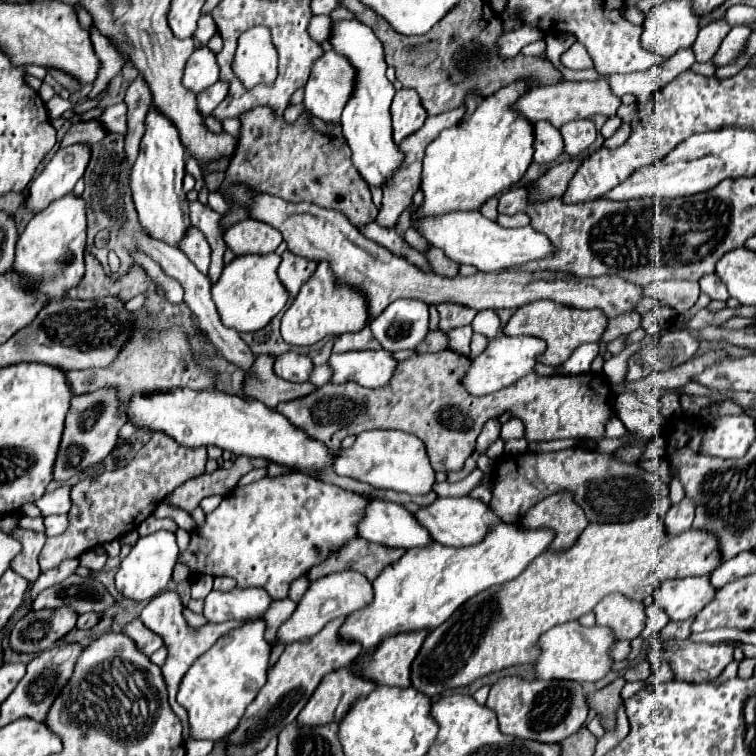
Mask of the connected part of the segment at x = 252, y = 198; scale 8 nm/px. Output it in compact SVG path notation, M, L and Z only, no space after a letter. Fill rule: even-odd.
M232 188L230 194L240 196L240 204L250 208L250 218L262 220L278 228L288 244L288 250L314 260L326 260L338 284L352 286L362 290L368 302L370 320L380 316L382 310L402 298L418 298L428 304L440 302L458 302L470 306L474 310L498 310L498 308L520 308L534 300L550 298L558 304L572 306L572 308L602 308L608 318L616 318L626 312L634 312L638 302L644 298L644 286L628 282L620 276L598 276L598 278L578 278L570 272L502 272L502 274L482 274L476 272L474 276L456 276L456 278L442 278L438 274L426 274L414 264L408 264L404 258L392 254L388 248L380 246L374 240L362 236L350 220L338 210L326 210L314 206L310 202L286 202L278 196L270 194L250 194L246 188Z

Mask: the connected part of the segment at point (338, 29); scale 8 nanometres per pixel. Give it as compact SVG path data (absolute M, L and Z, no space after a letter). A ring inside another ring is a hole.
M336 20L332 22L330 38L334 52L348 58L352 68L356 70L354 90L350 100L342 112L342 130L348 146L352 148L352 162L362 174L368 184L382 186L382 182L400 166L402 152L392 140L392 126L390 126L390 104L396 94L392 82L386 78L386 60L382 42L370 30L370 26L362 24L360 20Z

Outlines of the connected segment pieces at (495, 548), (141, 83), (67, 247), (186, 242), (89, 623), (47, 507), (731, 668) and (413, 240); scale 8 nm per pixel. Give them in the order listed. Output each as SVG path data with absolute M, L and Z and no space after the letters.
M498 524L482 544L470 548L446 548L436 544L426 550L408 550L398 562L386 566L386 570L382 570L382 574L372 582L374 602L364 610L346 616L338 636L344 642L358 642L364 650L370 650L388 636L434 630L472 596L522 574L550 542L552 530L520 530L516 524Z
M138 76L124 98L124 104L128 108L128 132L124 136L124 152L126 152L126 162L134 166L134 160L138 156L138 144L142 138L142 122L146 116L146 110L152 106L152 92L142 76Z
M66 194L58 200L54 200L46 210L38 212L32 216L32 220L26 224L24 232L20 234L16 242L16 254L14 254L14 264L12 270L20 272L28 278L30 288L38 294L44 294L48 302L60 302L64 294L72 288L78 286L84 274L84 246L86 246L86 210L84 210L84 200Z
M188 226L184 238L178 242L178 248L196 264L196 266L210 266L210 244L202 230Z
M82 614L82 616L78 616L76 628L82 628L82 630L86 630L86 628L92 628L92 626L96 626L100 620L102 620L102 616L100 616L100 614Z
M64 484L60 488L56 488L54 492L46 492L36 506L40 508L42 516L50 516L50 514L68 514L70 506L72 506L72 498L70 498L70 490L72 486Z
M730 662L726 668L724 668L724 672L718 676L718 678L714 678L710 684L722 684L722 682L728 682L728 680L732 680L734 676L736 676L736 672L738 672L738 666L740 666L740 662Z
M409 228L405 235L404 240L413 248L418 250L419 252L425 254L429 248L431 248L431 244L422 237L416 230Z

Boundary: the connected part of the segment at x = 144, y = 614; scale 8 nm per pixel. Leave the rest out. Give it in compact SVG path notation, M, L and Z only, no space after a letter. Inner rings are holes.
M162 592L154 598L150 598L144 606L142 606L142 612L140 612L140 620L150 628L154 630L156 634L160 634L164 638L164 644L168 646L168 658L166 658L166 664L162 666L162 672L164 672L164 678L166 678L166 684L168 684L168 696L170 696L170 704L172 704L172 710L178 714L178 718L182 720L184 724L184 738L190 736L190 726L188 726L188 718L186 718L186 710L176 702L176 692L178 692L178 684L182 680L182 676L186 674L186 670L194 664L194 660L204 654L222 634L226 634L228 630L232 630L234 626L240 626L240 622L220 622L220 624L214 624L214 622L208 622L206 626L194 630L186 624L184 616L182 616L182 602L178 598L176 592Z

